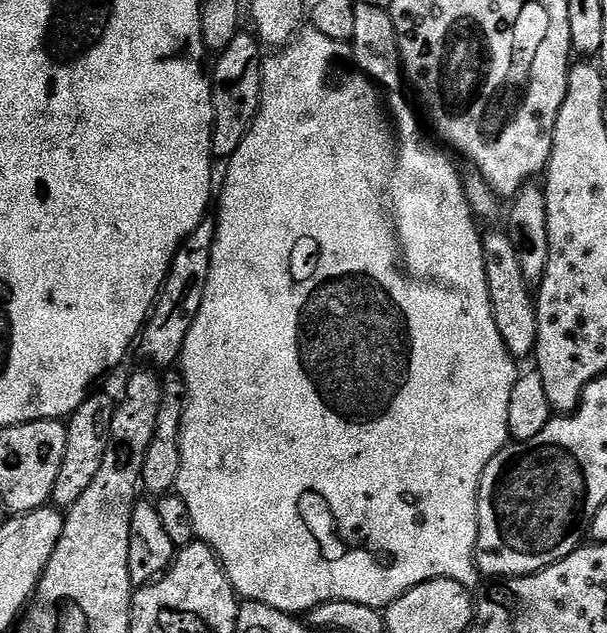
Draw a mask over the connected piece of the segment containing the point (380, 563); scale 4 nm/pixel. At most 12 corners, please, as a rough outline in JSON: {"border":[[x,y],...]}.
{"border":[[306,28],[176,492],[291,616],[473,587],[520,377],[458,170]]}

